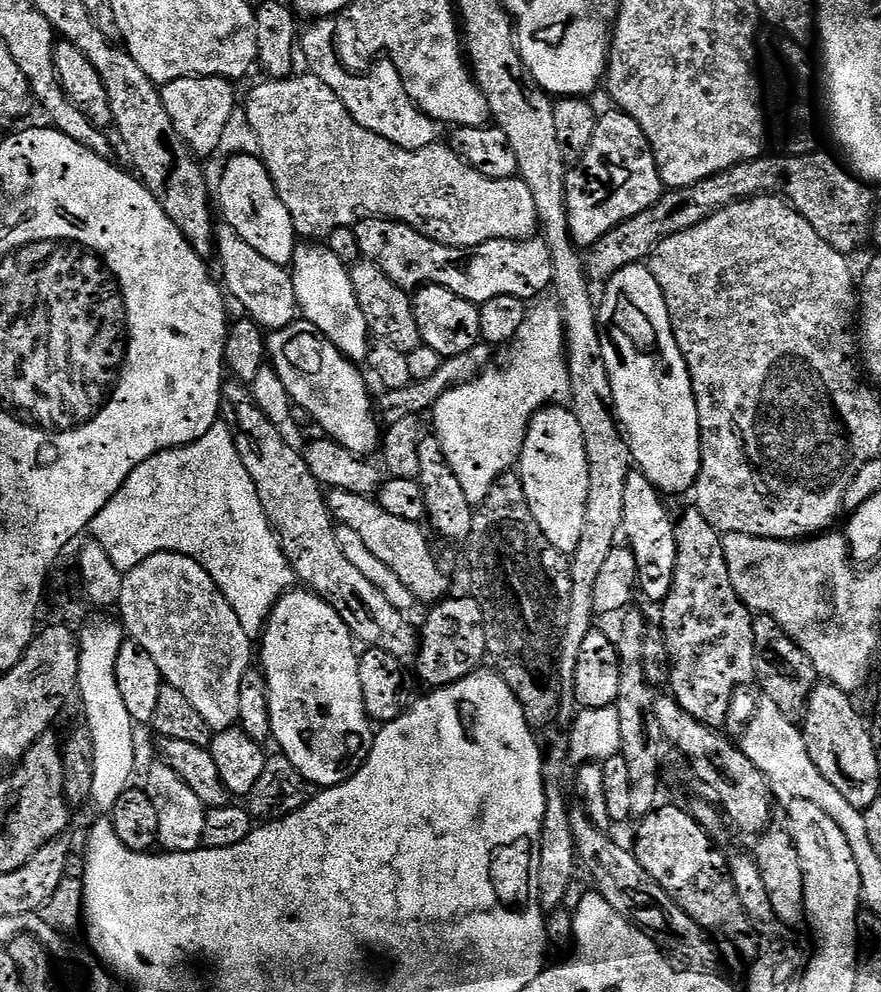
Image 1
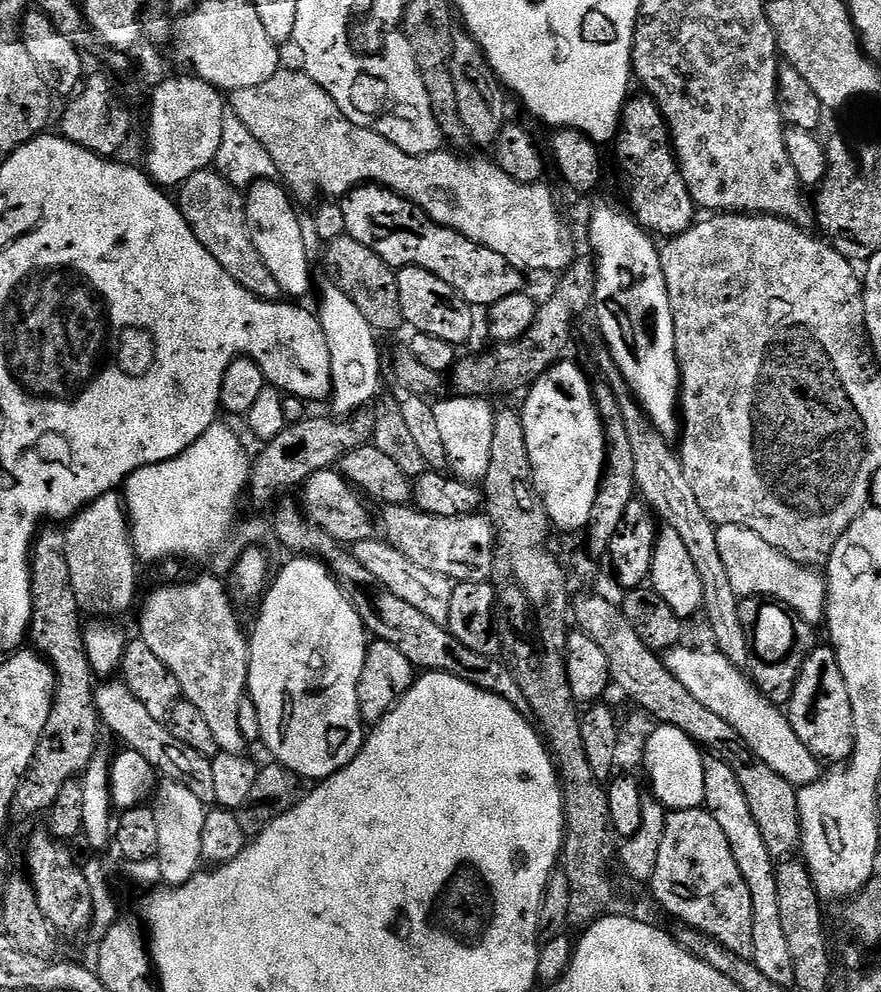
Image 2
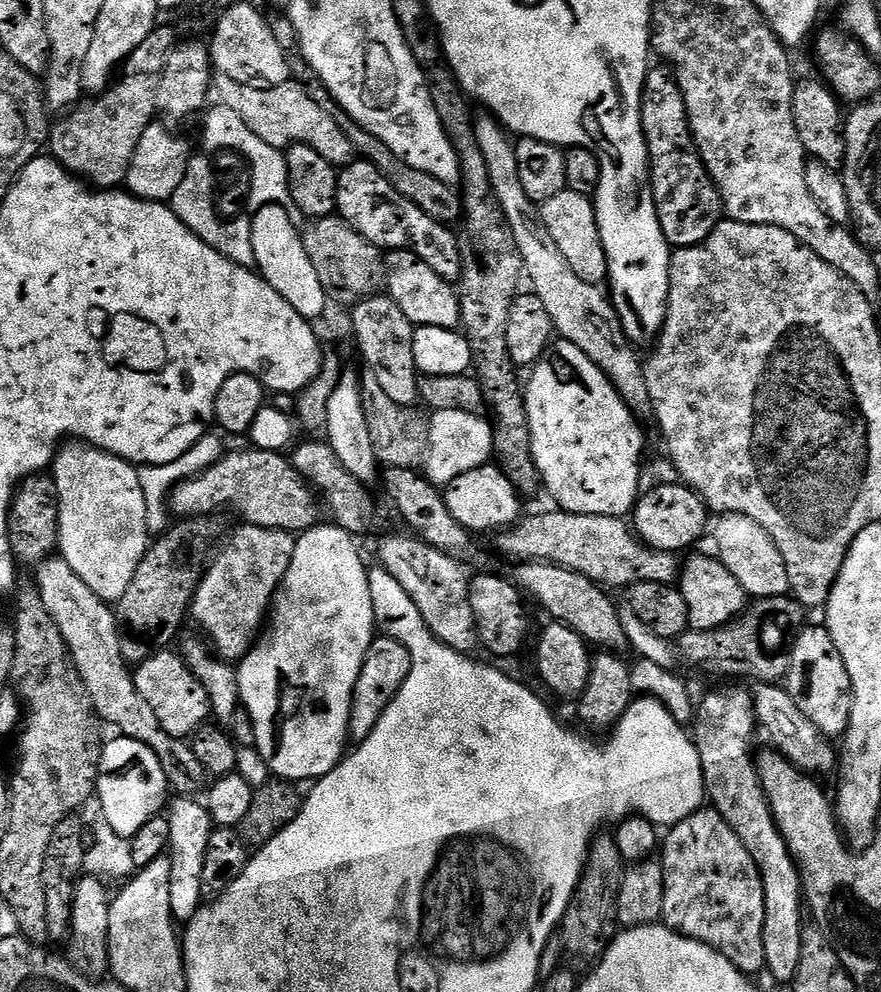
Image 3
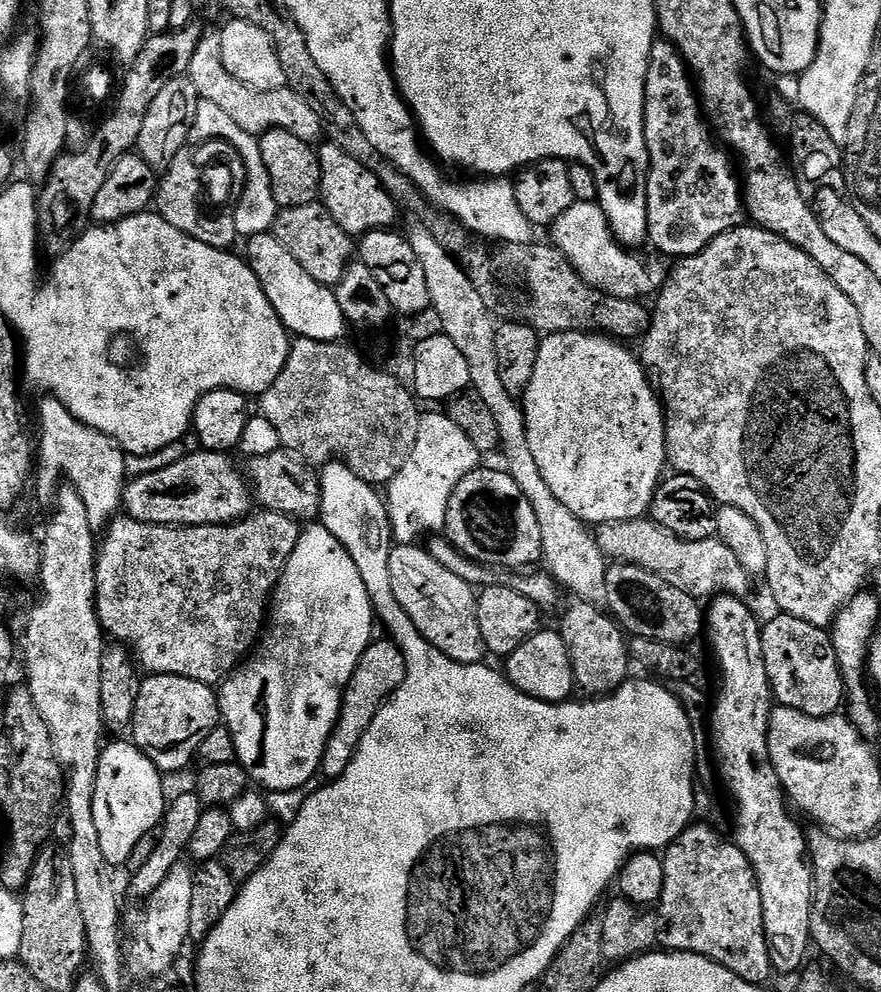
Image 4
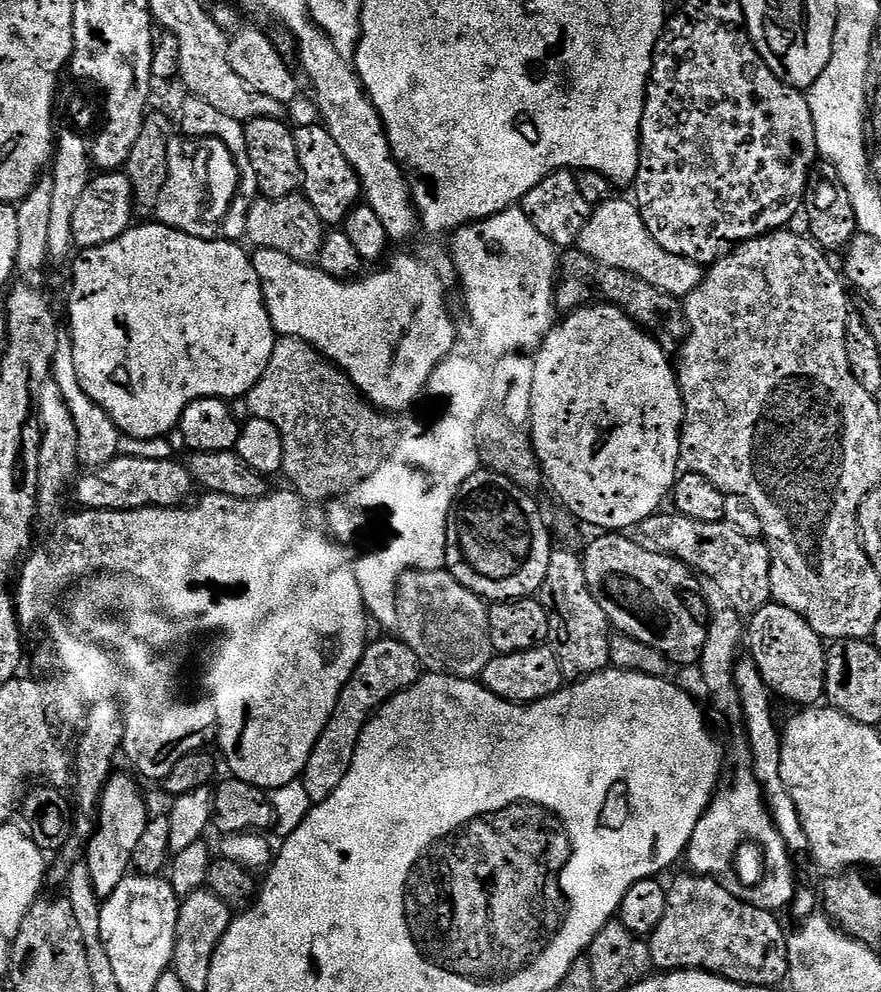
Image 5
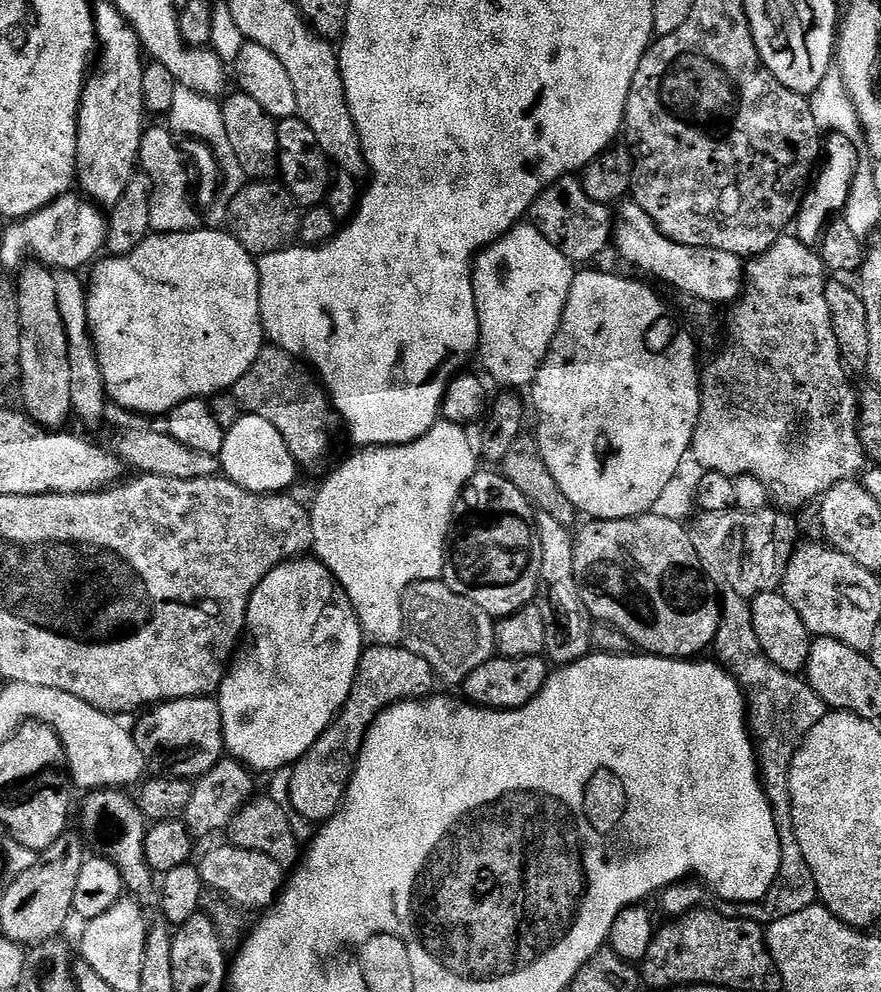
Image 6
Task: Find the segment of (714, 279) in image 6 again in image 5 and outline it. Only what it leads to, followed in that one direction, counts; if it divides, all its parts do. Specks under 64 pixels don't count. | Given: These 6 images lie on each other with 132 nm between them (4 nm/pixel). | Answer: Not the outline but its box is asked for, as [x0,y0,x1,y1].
[578,198,705,296]

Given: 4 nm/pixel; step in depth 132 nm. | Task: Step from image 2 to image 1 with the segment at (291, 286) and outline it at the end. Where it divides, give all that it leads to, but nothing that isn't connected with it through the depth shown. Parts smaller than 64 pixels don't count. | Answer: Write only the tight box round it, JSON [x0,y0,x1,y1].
[220,155,298,266]

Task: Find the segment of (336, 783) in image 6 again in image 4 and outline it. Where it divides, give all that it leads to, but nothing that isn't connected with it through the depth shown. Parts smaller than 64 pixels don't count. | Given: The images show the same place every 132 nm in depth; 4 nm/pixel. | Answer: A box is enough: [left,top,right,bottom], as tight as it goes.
[320,638,408,781]

